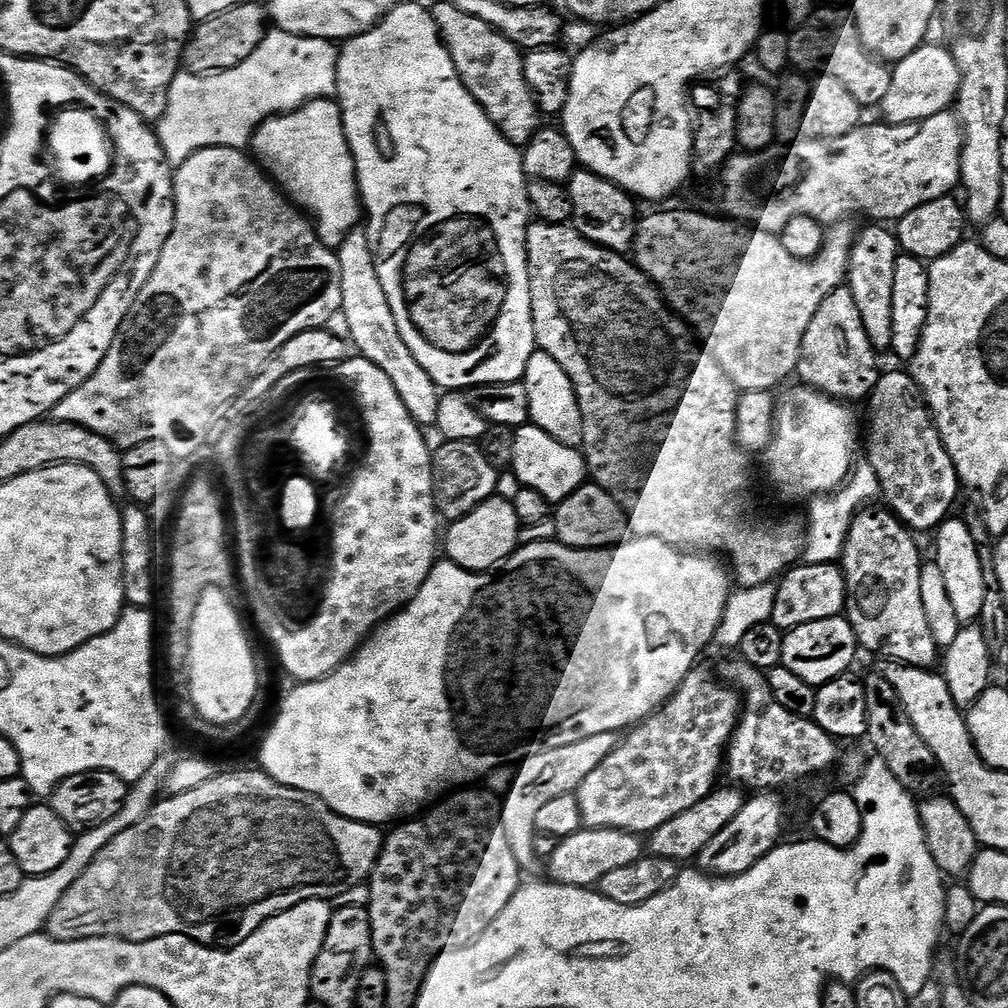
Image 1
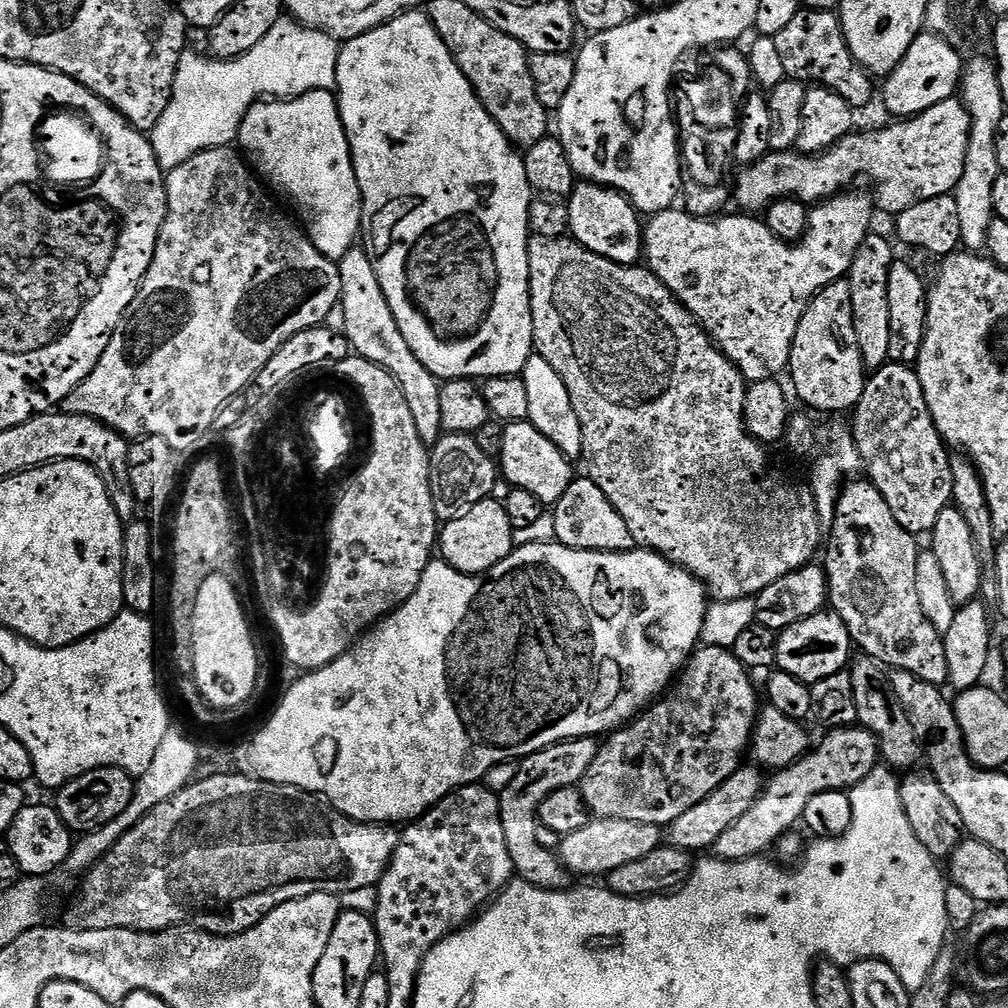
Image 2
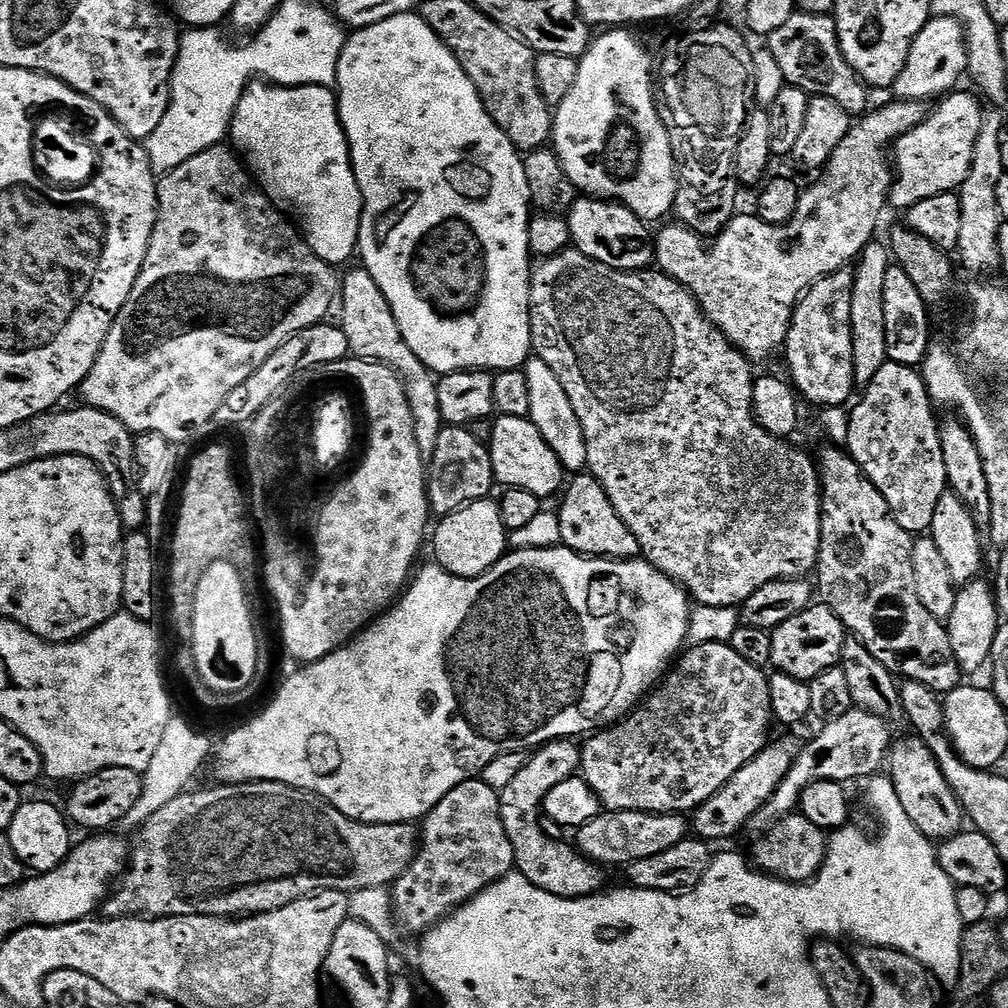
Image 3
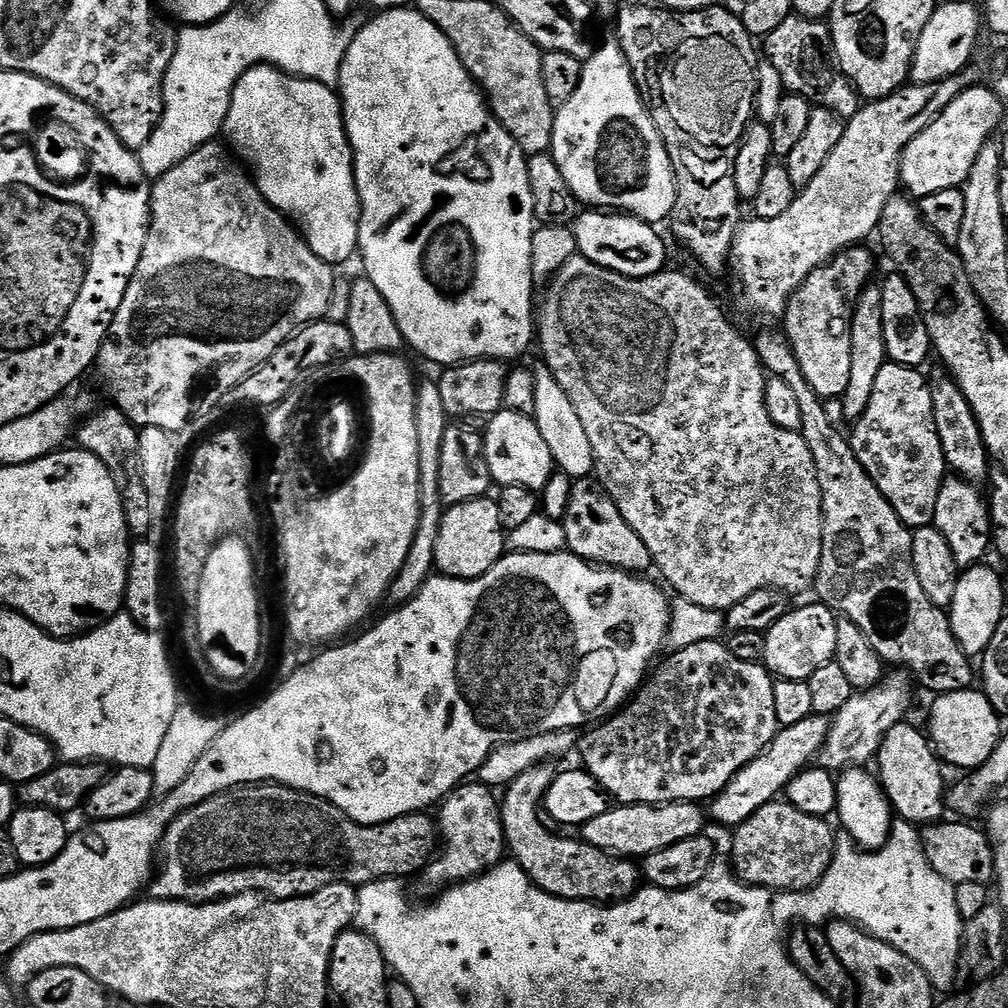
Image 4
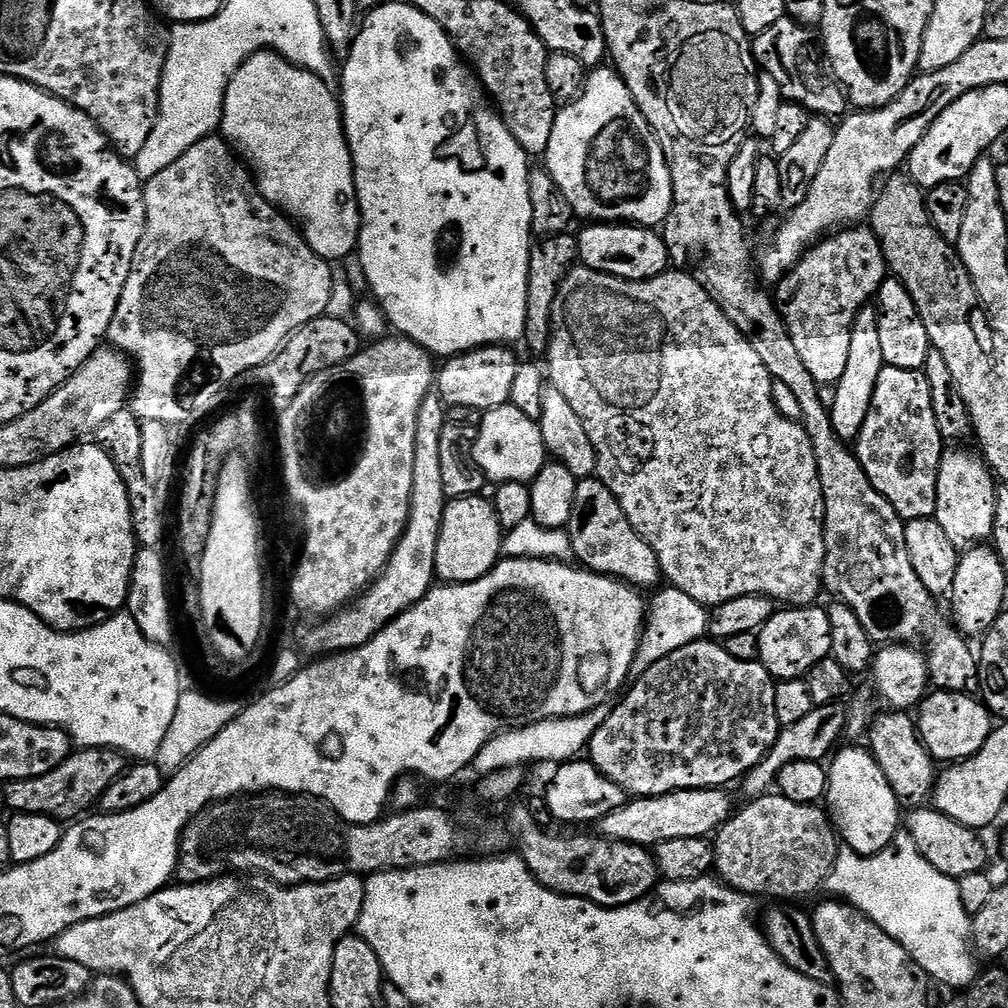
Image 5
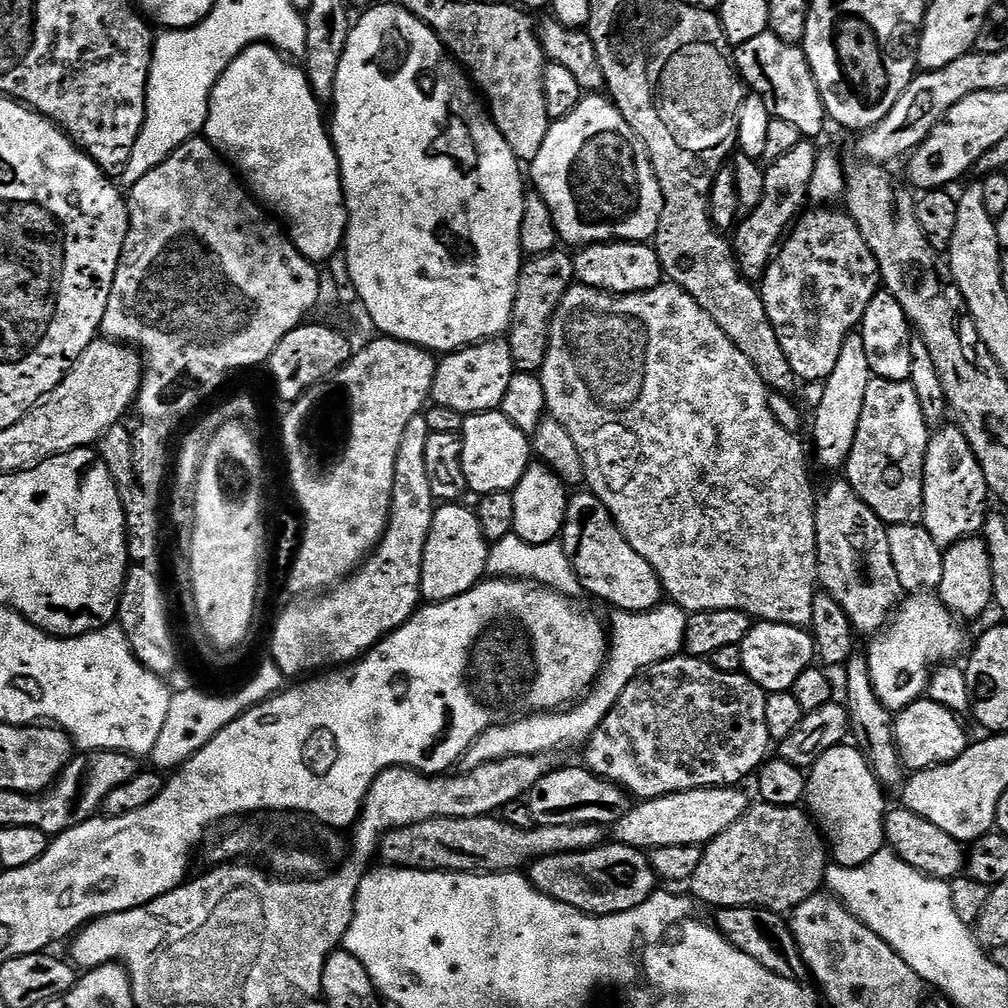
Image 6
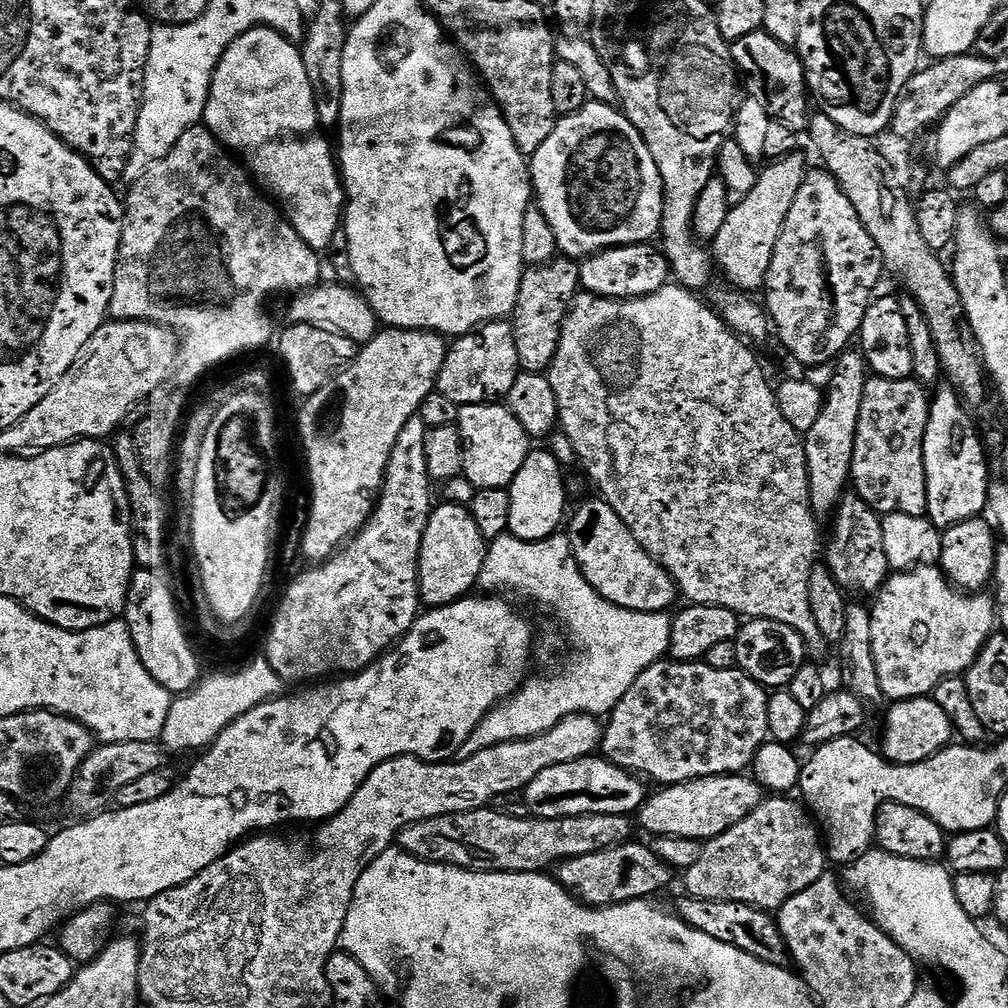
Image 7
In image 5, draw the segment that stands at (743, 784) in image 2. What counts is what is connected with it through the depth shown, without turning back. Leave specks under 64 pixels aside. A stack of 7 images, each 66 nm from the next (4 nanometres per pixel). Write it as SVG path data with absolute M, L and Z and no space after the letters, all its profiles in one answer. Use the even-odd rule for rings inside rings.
M839 703L821 704L813 707L806 718L801 718L798 722L781 727L779 736L776 737L774 746L764 755L760 761L742 778L744 792L749 801L756 800L767 793L775 785L776 775L790 762L799 760L823 761L824 755L833 751L832 746L839 740L846 730L846 712L840 709ZM832 748L832 749L831 749Z

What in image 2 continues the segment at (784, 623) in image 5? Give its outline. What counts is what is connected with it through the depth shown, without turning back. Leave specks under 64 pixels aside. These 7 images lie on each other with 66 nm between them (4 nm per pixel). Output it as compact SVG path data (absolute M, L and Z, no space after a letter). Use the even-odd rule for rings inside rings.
M825 610L810 618L802 618L802 622L794 622L779 633L776 668L811 686L822 678L830 678L830 674L845 671L853 656L854 645L846 622L842 622L837 612Z

